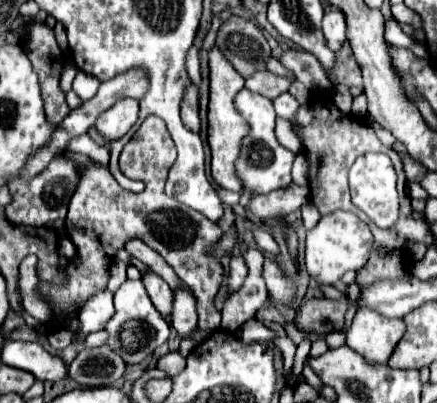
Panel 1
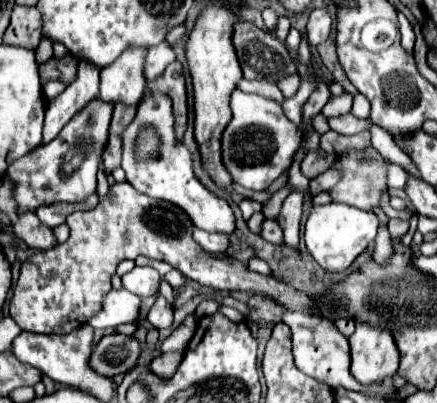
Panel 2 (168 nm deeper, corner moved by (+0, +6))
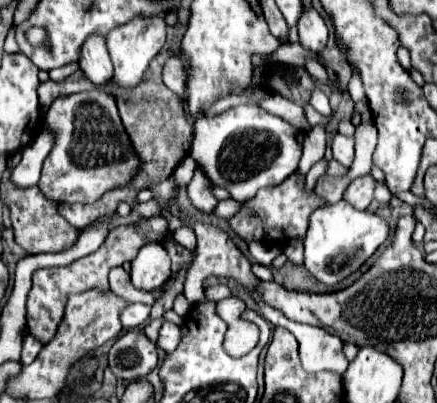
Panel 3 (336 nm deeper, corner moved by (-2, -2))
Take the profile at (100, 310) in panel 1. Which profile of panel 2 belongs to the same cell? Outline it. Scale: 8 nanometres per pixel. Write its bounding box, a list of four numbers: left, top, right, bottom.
[88,288,142,328]

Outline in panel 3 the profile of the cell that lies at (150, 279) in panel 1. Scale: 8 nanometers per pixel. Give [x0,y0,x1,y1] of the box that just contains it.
[158,322,180,352]

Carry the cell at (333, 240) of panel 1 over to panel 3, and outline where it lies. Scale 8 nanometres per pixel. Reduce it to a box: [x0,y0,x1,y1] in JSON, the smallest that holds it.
[304,200,388,286]

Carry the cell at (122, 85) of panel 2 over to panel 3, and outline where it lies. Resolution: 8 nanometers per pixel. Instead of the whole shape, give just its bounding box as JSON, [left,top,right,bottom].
[106,18,166,90]

